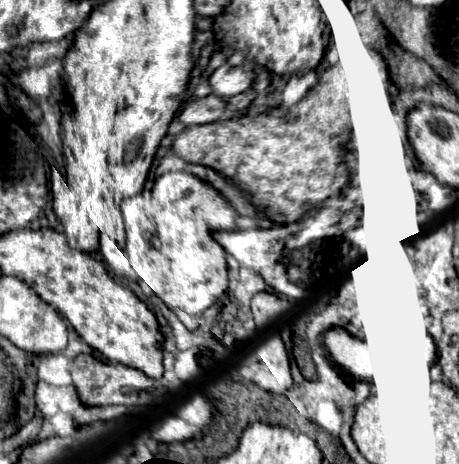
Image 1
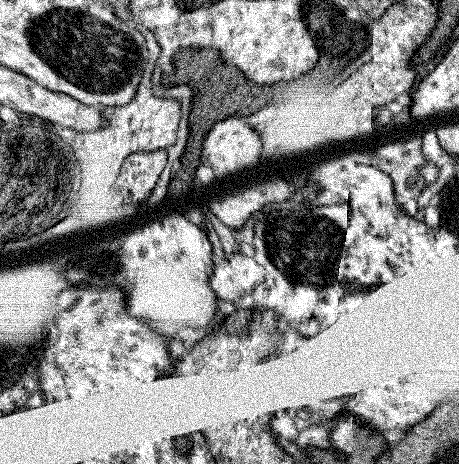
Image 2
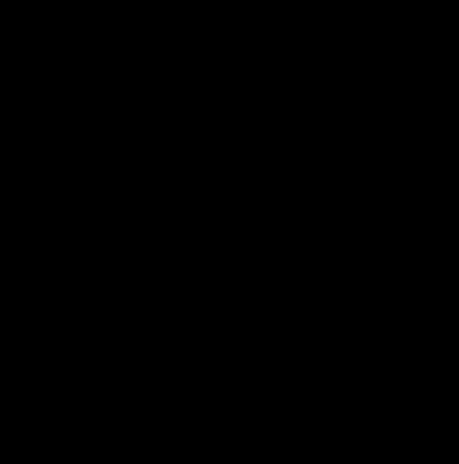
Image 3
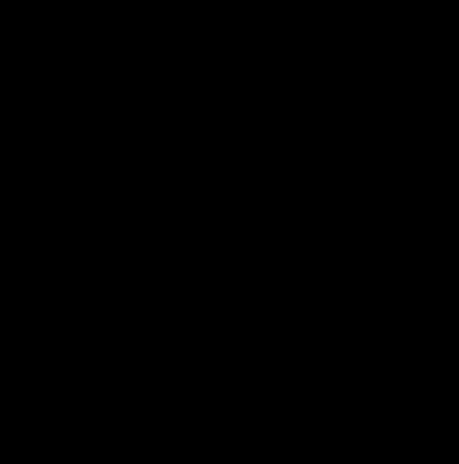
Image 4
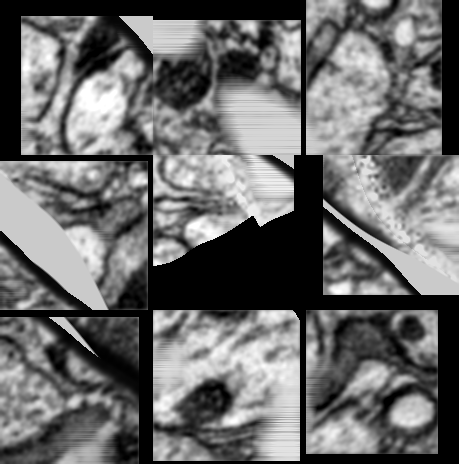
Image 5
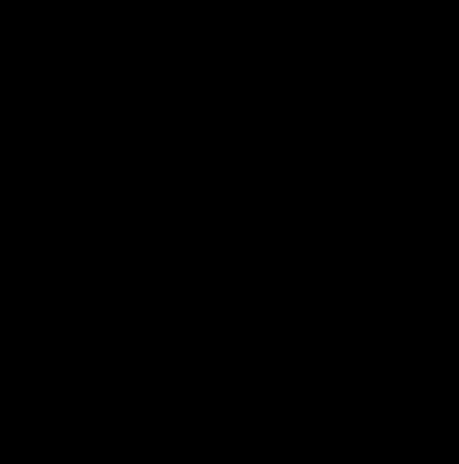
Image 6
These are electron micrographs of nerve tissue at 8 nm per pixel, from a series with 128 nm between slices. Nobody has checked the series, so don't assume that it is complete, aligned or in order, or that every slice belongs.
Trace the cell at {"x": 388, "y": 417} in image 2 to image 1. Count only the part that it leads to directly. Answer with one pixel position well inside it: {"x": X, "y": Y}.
{"x": 452, "y": 148}

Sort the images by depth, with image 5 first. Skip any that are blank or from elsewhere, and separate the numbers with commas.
5, 2, 1

